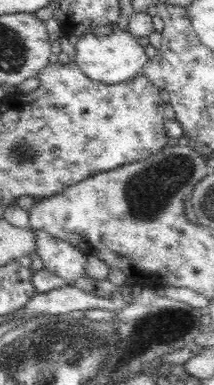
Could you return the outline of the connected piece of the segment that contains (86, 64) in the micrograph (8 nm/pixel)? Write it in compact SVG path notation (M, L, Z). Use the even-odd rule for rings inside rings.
M116 23L95 26L79 36L75 46L73 62L90 80L104 84L118 84L143 74L143 67L148 62L144 48L128 30L119 28Z

